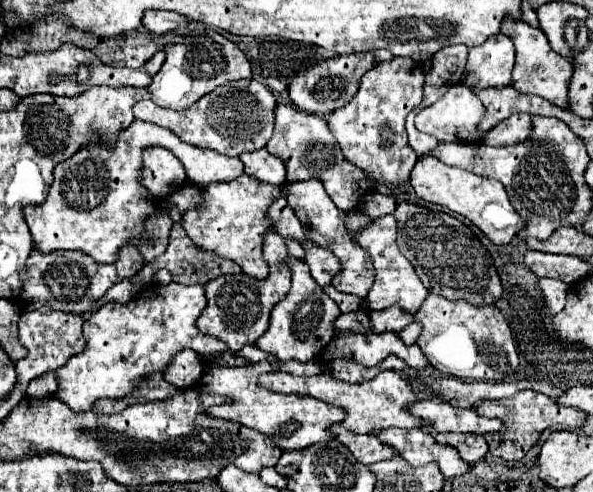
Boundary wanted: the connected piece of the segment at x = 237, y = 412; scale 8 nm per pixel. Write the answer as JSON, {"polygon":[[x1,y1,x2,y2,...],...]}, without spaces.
{"polygon":[[266,359,266,361,258,361,258,365,254,363,254,365,246,365,246,367,238,367,238,369,224,369,224,367,212,369,210,379,214,379,214,387,210,383,208,389,230,397,232,403,212,407,210,415,228,419,228,421,236,421,236,423,256,429,264,435,270,435,282,451,298,451,298,449,304,449,306,445,334,439,334,433,330,433,328,427,344,421,344,417,346,417,344,409,322,403,308,395,280,395,280,393,262,389,256,381,258,381,258,375,270,371,268,363,270,361]]}

